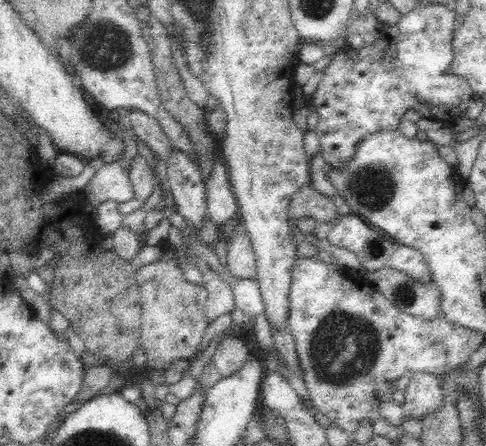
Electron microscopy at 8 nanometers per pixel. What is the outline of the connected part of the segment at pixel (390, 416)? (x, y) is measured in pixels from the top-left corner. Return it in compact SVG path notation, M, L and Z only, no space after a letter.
M416 372L411 374L410 382L405 384L405 402L396 407L384 404L380 408L381 418L400 427L405 416L411 416L420 422L428 411L440 409L444 406L444 391L441 386L441 376L430 372Z

